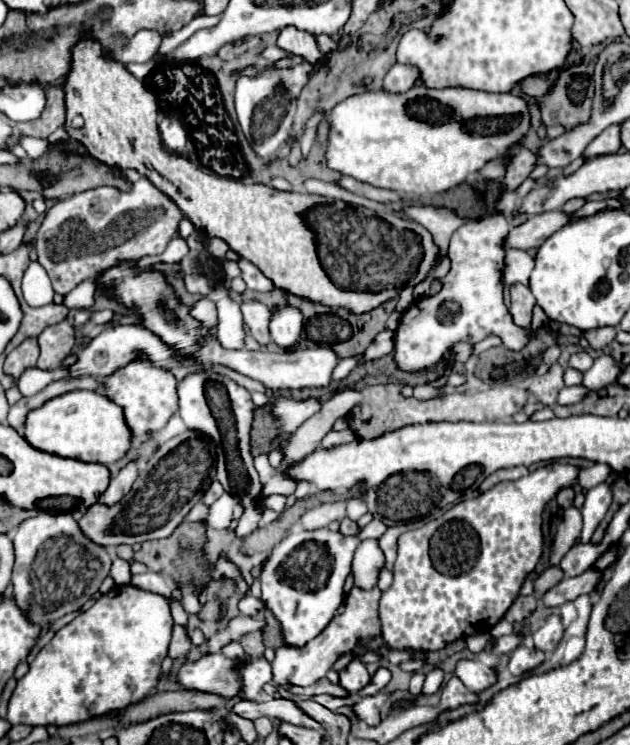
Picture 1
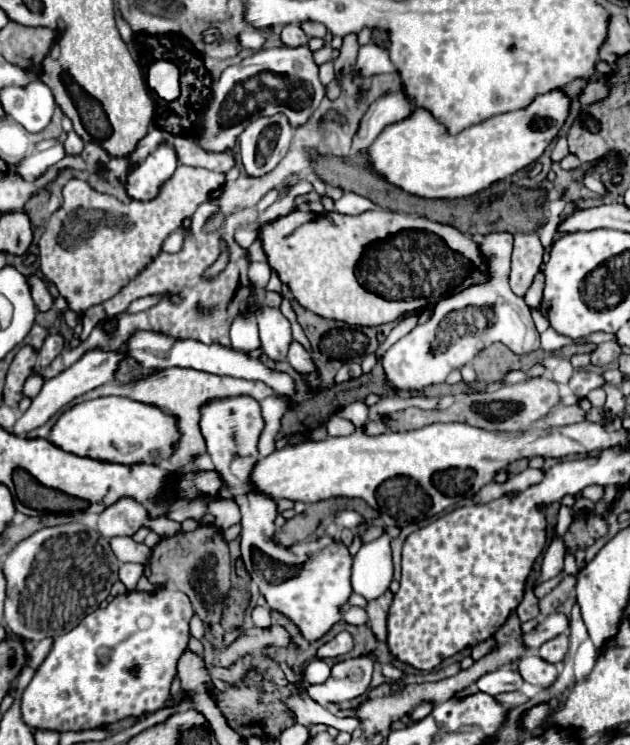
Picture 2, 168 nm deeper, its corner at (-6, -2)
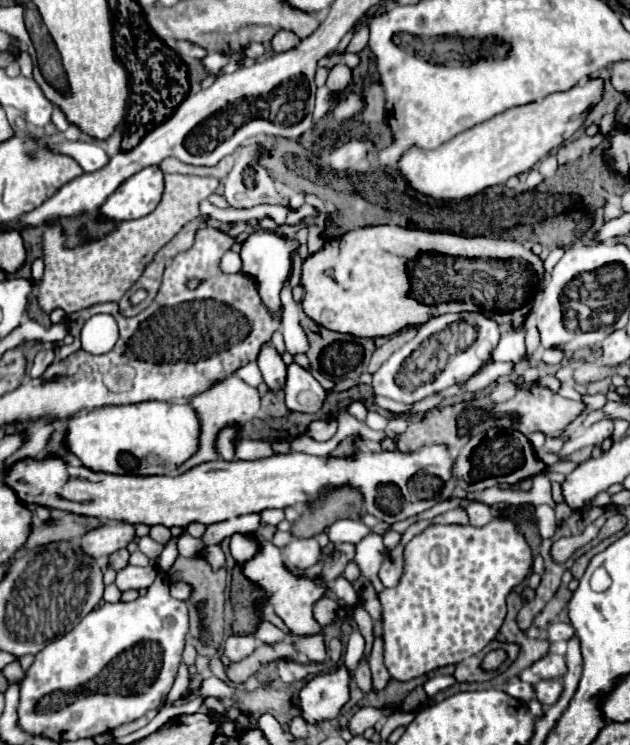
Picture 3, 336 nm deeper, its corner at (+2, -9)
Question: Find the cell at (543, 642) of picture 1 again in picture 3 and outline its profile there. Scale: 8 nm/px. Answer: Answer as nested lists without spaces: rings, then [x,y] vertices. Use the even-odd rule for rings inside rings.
[[[545,654],[541,660],[537,660],[533,666],[531,666],[533,674],[537,674],[539,678],[543,680],[555,680],[555,678],[561,678],[567,668],[565,668],[565,658],[559,656],[559,654]]]

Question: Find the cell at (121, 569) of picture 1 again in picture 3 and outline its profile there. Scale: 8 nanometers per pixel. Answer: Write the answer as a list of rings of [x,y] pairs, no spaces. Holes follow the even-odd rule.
[[[125,566],[123,570],[117,572],[117,588],[121,592],[129,590],[129,588],[135,588],[135,590],[141,590],[141,588],[149,588],[153,584],[153,580],[157,578],[157,570],[147,566],[147,568],[139,568],[139,566]]]

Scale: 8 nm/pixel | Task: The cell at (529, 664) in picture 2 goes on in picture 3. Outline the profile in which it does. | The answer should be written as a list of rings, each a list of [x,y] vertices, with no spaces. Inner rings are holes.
[[[539,680],[533,684],[533,690],[541,704],[553,704],[553,702],[557,702],[563,686],[559,680]]]

